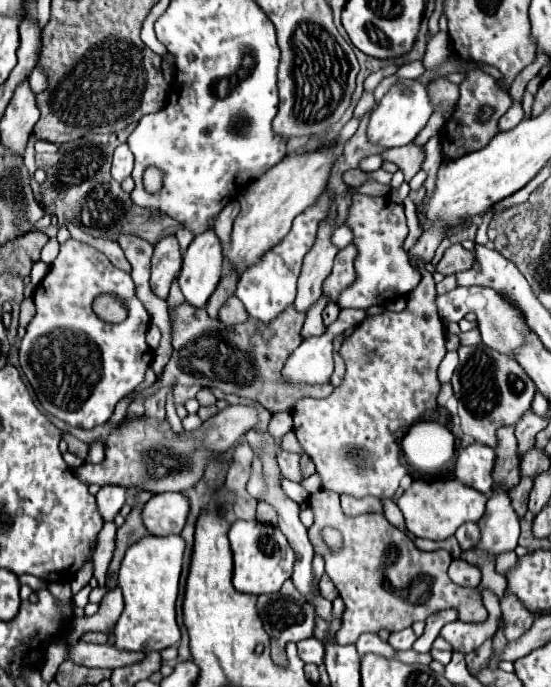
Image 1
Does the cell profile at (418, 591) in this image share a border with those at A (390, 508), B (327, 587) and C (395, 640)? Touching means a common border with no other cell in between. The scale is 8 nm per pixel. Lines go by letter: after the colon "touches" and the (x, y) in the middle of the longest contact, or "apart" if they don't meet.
A: touches (391, 523)
B: touches (333, 582)
C: touches (401, 629)

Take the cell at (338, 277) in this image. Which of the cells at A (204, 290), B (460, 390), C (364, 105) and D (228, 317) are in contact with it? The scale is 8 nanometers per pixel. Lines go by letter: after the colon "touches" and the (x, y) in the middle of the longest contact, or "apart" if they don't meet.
A: apart
B: apart
C: apart
D: apart

